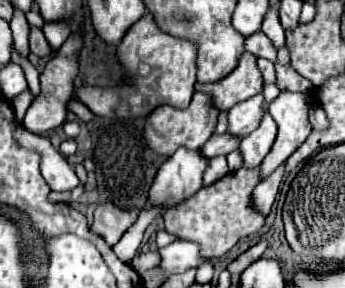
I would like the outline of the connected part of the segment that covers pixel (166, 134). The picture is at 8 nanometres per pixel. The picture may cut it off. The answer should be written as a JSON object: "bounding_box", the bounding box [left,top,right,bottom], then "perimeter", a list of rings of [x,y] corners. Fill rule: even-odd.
{"bounding_box":[145,92,219,156],"perimeter":[[[195,92],[189,108],[185,108],[185,110],[179,110],[173,106],[157,106],[149,114],[147,124],[145,124],[147,144],[157,154],[163,154],[163,156],[171,156],[183,144],[187,144],[187,148],[201,148],[215,132],[217,116],[219,116],[219,108],[213,104],[213,100],[207,92]]]}

